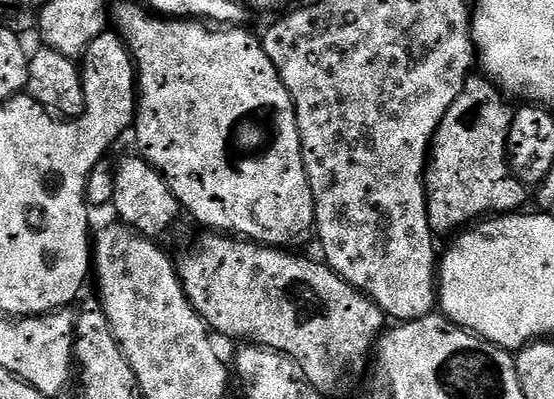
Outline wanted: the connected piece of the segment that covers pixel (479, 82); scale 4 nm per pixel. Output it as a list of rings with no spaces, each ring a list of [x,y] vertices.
[[[470,74],[463,94],[451,102],[451,110],[443,118],[439,130],[433,136],[429,150],[429,163],[425,169],[425,197],[429,227],[438,237],[448,232],[457,234],[466,226],[488,217],[490,214],[517,214],[528,200],[531,192],[519,178],[513,176],[509,168],[508,138],[515,108],[503,95],[500,87],[484,74]]]

